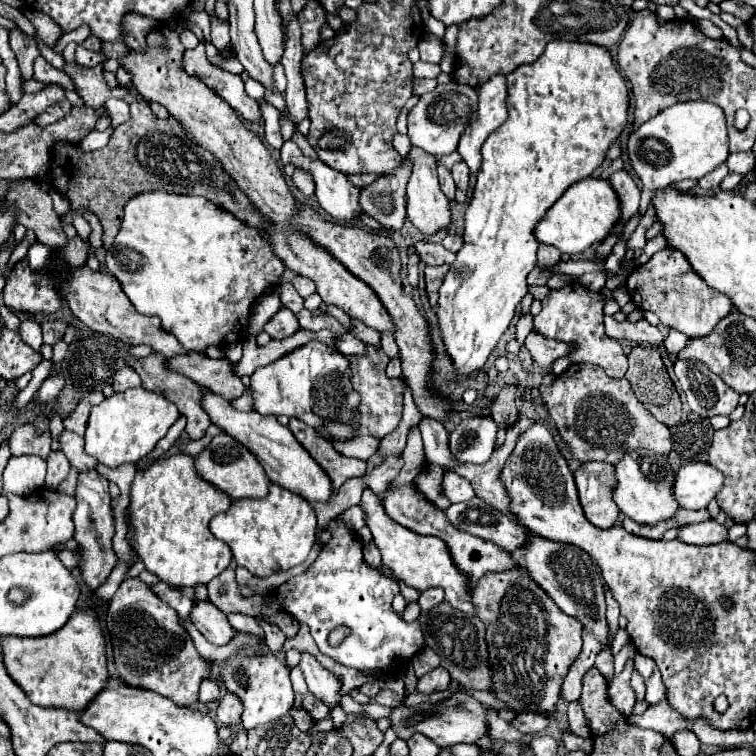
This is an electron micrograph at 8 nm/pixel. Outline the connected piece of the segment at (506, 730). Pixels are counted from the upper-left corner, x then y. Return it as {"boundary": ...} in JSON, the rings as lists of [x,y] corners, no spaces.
{"boundary":[[[485,704],[487,719],[490,725],[490,737],[494,740],[503,740],[505,742],[514,742],[523,737],[508,721],[500,718],[494,708]]]}

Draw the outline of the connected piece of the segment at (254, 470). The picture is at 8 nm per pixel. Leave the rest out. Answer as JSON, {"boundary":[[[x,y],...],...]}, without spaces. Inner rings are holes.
{"boundary":[[[228,434],[214,436],[212,442],[206,446],[206,450],[202,450],[194,458],[194,466],[196,466],[196,472],[202,480],[216,486],[220,492],[228,494],[234,500],[238,500],[238,498],[262,498],[268,492],[270,480],[266,478],[258,460],[254,460],[254,456],[248,452],[246,446],[238,444]]]}

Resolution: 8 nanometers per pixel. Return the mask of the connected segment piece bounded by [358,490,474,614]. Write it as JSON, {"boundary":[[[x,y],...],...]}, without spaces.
{"boundary":[[[372,490],[362,492],[362,500],[358,502],[358,506],[366,514],[366,526],[372,532],[372,542],[378,546],[382,554],[382,564],[386,568],[390,568],[400,580],[404,580],[408,586],[420,592],[432,586],[440,586],[446,592],[446,598],[454,608],[466,614],[474,614],[474,606],[470,602],[472,594],[466,586],[466,576],[462,576],[462,572],[454,568],[454,562],[450,562],[450,552],[446,552],[446,544],[442,544],[434,536],[422,536],[416,532],[410,532],[408,528],[402,528],[400,524],[390,520],[382,508],[380,498]]]}

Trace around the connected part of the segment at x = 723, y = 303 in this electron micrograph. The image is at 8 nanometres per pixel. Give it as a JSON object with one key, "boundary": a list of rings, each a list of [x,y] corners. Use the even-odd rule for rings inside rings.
{"boundary":[[[674,250],[656,252],[646,264],[638,266],[638,270],[628,274],[626,290],[632,302],[640,310],[654,312],[666,328],[678,330],[688,338],[708,336],[714,326],[732,312],[732,302],[726,294],[710,288],[692,268],[686,256]]]}

